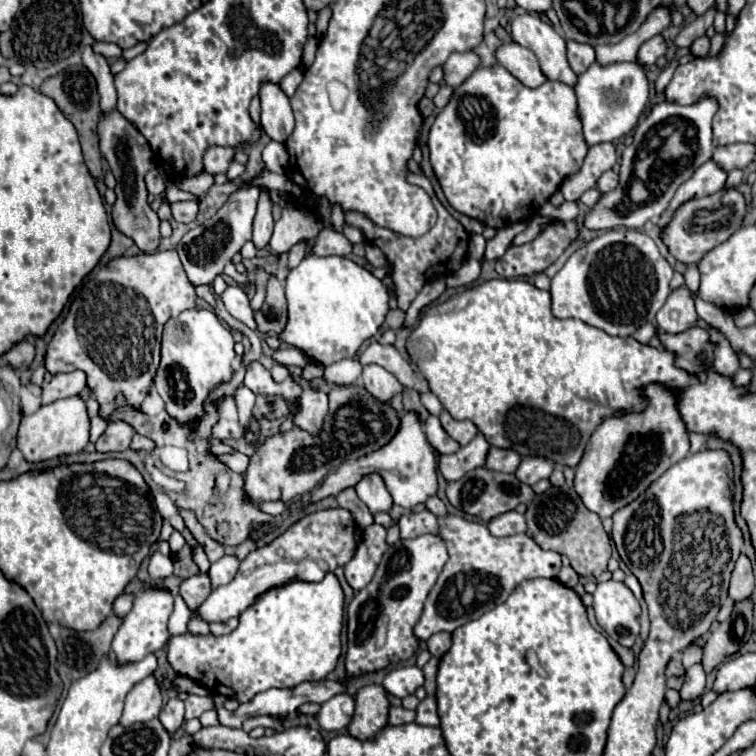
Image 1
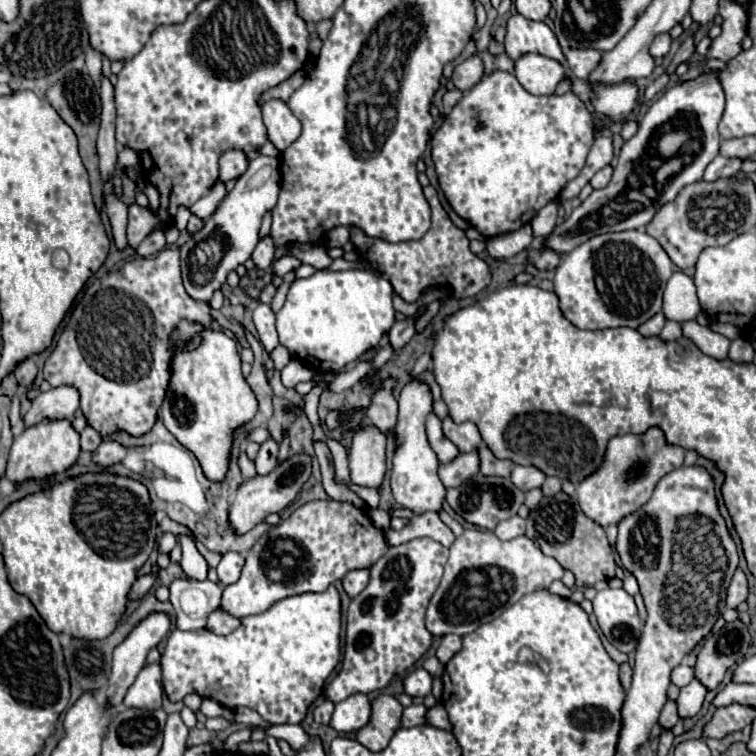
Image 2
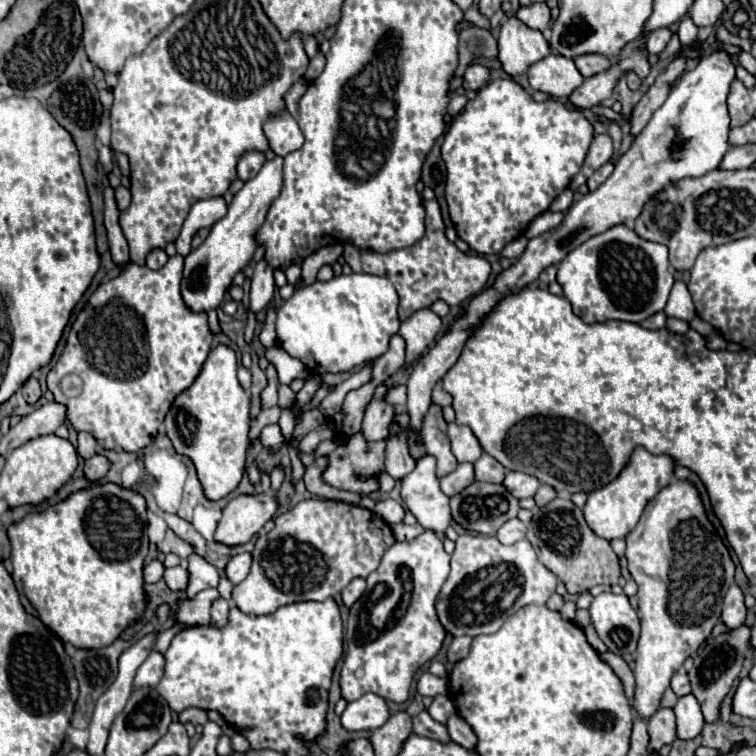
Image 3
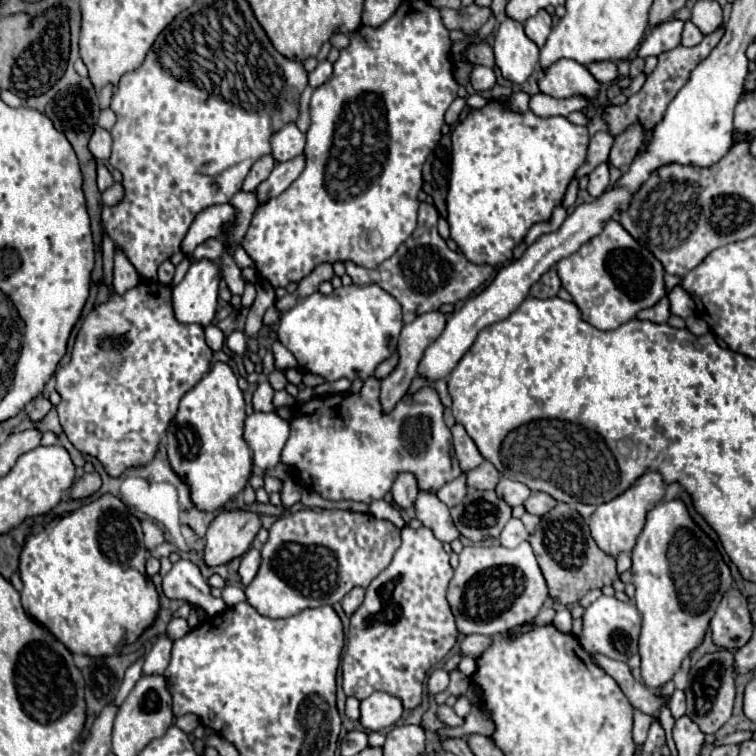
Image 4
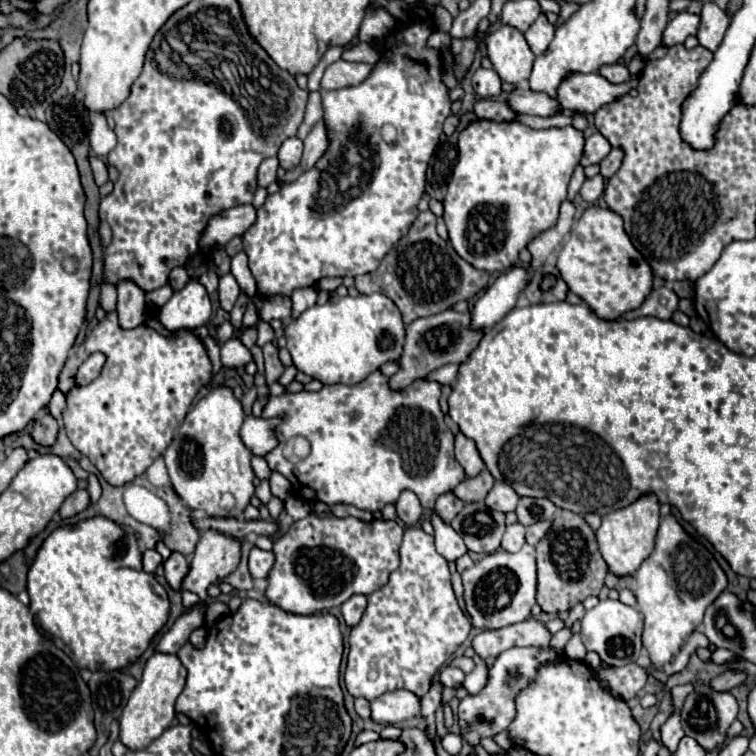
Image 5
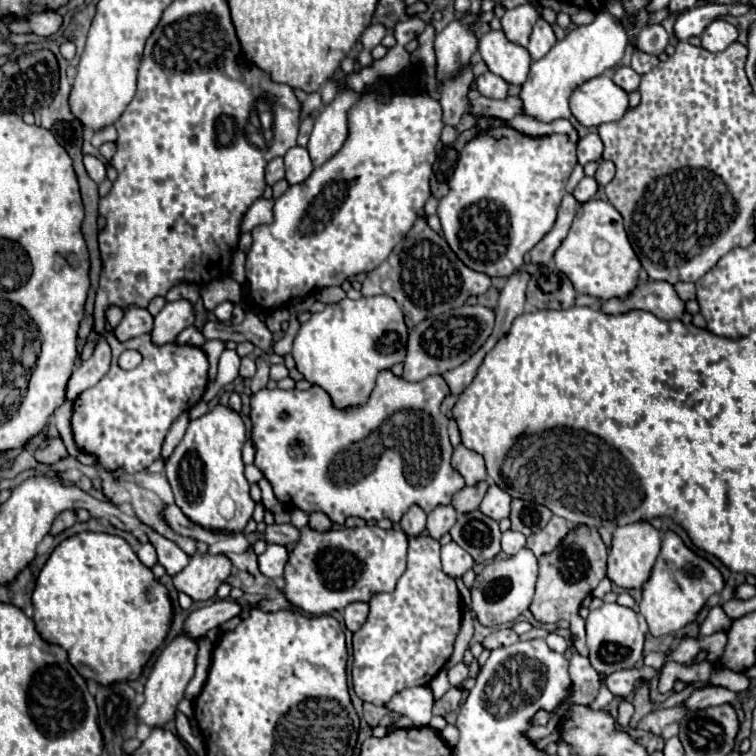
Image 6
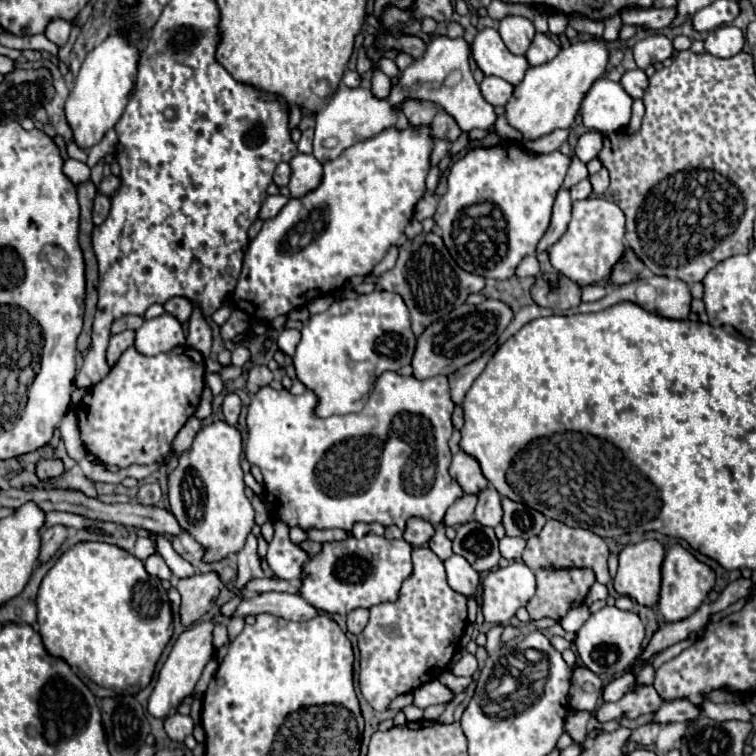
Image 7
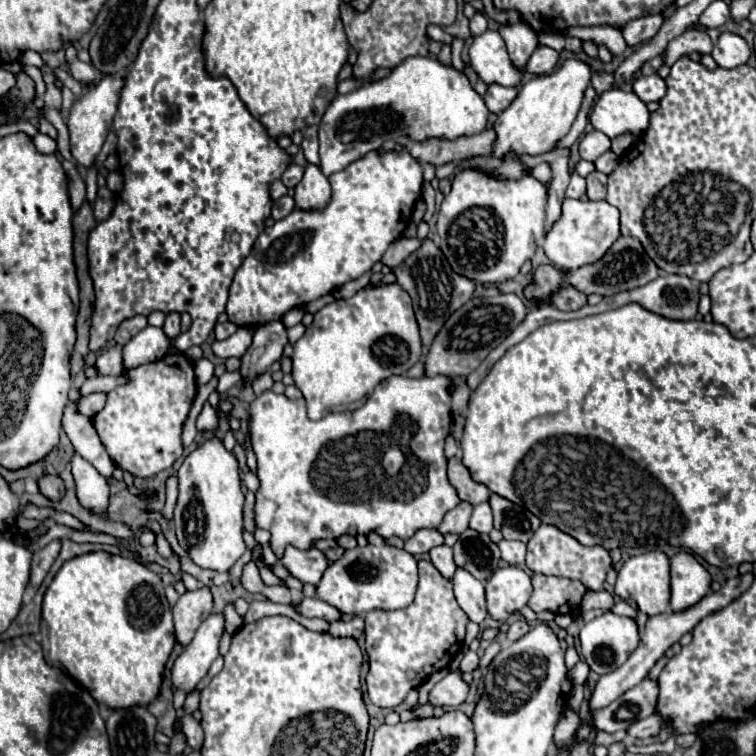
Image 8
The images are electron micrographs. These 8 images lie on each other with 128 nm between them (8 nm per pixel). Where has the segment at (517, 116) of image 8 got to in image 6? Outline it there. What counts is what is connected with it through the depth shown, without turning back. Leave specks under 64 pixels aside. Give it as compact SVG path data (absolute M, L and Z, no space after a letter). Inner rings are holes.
M606 8L596 12L590 24L574 26L564 36L564 40L552 46L552 50L544 58L532 62L528 80L522 84L520 90L520 98L524 100L524 114L534 116L542 122L552 122L556 118L570 118L572 114L568 108L568 100L572 90L580 86L584 80L596 78L598 74L604 74L606 70L614 68L622 60L626 46L628 46L626 26Z

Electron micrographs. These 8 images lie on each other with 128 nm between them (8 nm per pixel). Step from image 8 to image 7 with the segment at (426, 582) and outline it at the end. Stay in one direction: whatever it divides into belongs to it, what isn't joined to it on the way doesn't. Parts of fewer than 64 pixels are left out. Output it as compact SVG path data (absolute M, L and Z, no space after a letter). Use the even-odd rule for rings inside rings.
M428 548L412 550L412 574L402 582L396 602L384 602L370 608L370 622L358 636L360 650L360 692L374 710L386 710L388 704L400 696L416 690L420 684L436 680L448 666L466 628L466 596L454 592L446 582L442 560Z

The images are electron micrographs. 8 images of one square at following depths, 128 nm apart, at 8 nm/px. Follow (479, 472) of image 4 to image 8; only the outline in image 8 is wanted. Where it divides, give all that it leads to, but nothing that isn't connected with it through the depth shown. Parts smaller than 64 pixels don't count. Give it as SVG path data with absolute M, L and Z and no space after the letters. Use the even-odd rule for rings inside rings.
M460 502L456 508L452 508L444 516L442 524L438 526L438 532L440 534L448 534L448 532L460 534L460 532L464 532L464 528L468 528L470 514L472 514L472 504L470 502Z

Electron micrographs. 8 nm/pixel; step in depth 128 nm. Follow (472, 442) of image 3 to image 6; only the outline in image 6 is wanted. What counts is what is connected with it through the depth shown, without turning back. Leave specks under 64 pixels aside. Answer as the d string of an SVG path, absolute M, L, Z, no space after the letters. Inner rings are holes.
M458 444L454 448L452 466L454 466L454 470L458 470L464 476L464 480L466 480L468 486L478 484L480 480L488 478L486 468L484 468L484 458L478 452L468 450L464 444Z

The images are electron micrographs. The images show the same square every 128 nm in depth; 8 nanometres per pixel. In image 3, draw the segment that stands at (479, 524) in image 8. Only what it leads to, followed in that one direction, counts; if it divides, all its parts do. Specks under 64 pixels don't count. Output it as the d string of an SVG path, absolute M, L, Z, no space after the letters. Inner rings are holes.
M506 472L504 486L508 488L508 492L512 492L512 496L528 498L536 494L536 490L540 488L540 480L524 472Z

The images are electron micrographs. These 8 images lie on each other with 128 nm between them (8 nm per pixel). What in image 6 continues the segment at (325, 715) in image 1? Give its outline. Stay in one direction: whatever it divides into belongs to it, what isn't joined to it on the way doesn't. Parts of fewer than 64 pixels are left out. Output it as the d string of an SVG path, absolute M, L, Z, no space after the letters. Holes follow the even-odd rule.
M414 686L414 688L406 688L394 694L384 706L398 716L408 716L414 722L414 726L420 728L420 726L430 724L432 704L434 704L434 698L432 698L430 688Z

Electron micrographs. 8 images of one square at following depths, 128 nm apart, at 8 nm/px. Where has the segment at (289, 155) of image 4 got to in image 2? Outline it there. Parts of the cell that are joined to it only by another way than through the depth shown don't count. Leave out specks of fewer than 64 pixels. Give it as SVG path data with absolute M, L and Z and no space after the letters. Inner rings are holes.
M268 100L262 104L262 118L268 128L270 142L282 152L300 136L300 120L290 112L288 104L282 100Z

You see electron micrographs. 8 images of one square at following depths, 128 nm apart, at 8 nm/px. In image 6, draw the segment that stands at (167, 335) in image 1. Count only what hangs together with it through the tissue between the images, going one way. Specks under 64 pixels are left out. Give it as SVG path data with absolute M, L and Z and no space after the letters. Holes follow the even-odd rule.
M216 404L204 416L190 420L186 436L166 462L164 474L172 486L176 504L192 522L200 524L202 528L230 530L238 534L252 518L254 500L250 498L250 484L244 476L244 462L242 462L244 442L246 442L246 430L240 414L234 412L230 406ZM224 496L230 496L236 502L236 514L230 520L222 518L218 512L218 502Z

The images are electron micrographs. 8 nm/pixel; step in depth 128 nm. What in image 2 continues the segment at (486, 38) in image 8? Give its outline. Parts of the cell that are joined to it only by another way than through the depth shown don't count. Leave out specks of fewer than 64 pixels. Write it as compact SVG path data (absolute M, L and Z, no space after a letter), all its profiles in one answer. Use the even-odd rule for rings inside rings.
M514 14L508 18L508 34L504 46L506 54L512 60L516 60L516 56L522 56L524 52L534 52L566 66L566 58L556 34L544 22L528 20L522 14Z

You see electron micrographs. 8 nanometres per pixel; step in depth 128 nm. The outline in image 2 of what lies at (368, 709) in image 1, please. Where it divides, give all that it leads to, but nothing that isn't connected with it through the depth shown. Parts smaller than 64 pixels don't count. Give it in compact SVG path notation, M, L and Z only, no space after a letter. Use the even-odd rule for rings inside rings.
M380 694L372 702L370 720L366 726L356 730L356 740L364 744L372 752L380 752L380 748L388 746L388 740L392 738L392 732L400 728L400 716L402 706L400 702L390 694Z

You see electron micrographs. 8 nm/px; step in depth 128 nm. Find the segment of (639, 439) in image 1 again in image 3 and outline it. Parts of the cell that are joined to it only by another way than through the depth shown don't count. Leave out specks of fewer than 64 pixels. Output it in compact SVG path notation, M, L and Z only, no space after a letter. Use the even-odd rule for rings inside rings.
M642 446L634 448L630 454L626 466L620 470L620 474L606 486L588 492L588 500L584 504L584 518L588 526L602 538L614 540L624 538L640 518L640 512L644 510L644 504L660 492L660 488L668 486L674 480L674 458L672 456L654 456L646 452Z

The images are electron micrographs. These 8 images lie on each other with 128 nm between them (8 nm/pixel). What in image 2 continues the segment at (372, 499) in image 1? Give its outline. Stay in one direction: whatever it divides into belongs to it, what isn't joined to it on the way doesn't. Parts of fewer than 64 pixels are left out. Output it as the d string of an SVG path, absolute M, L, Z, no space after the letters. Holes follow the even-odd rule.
M376 426L364 428L360 436L354 436L348 468L352 484L382 490L386 476L386 438Z

